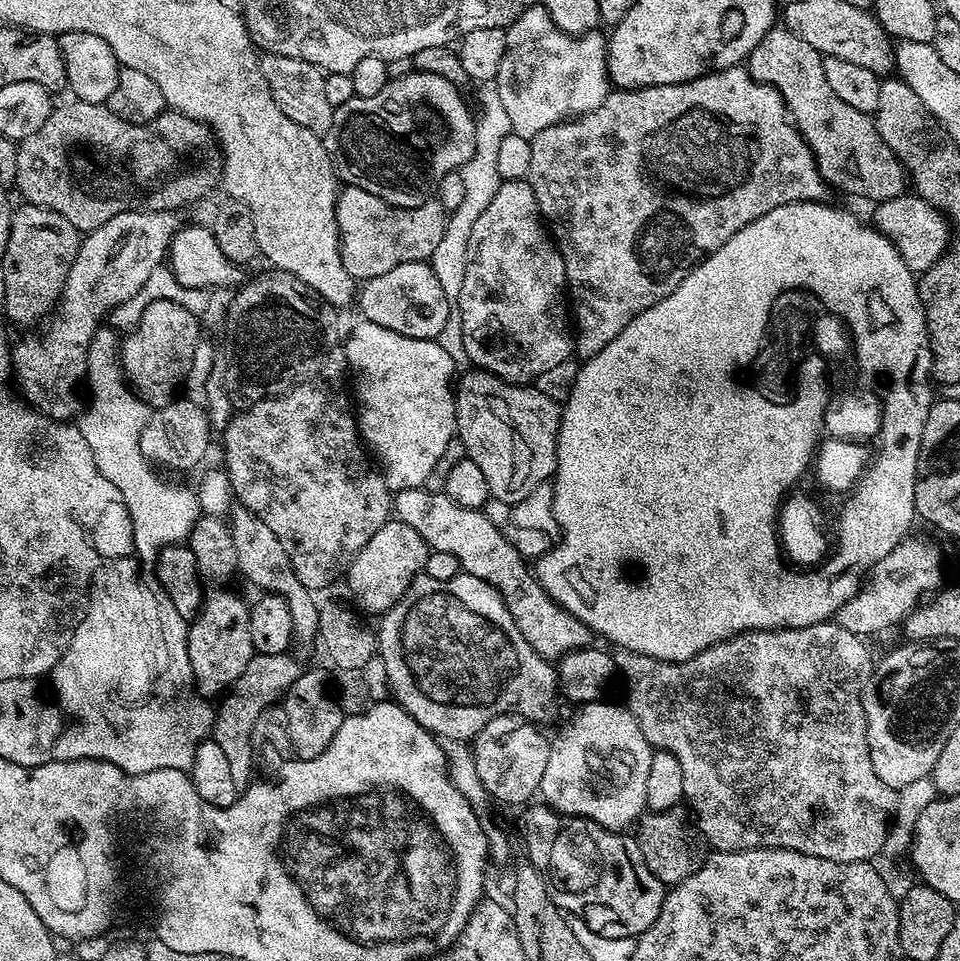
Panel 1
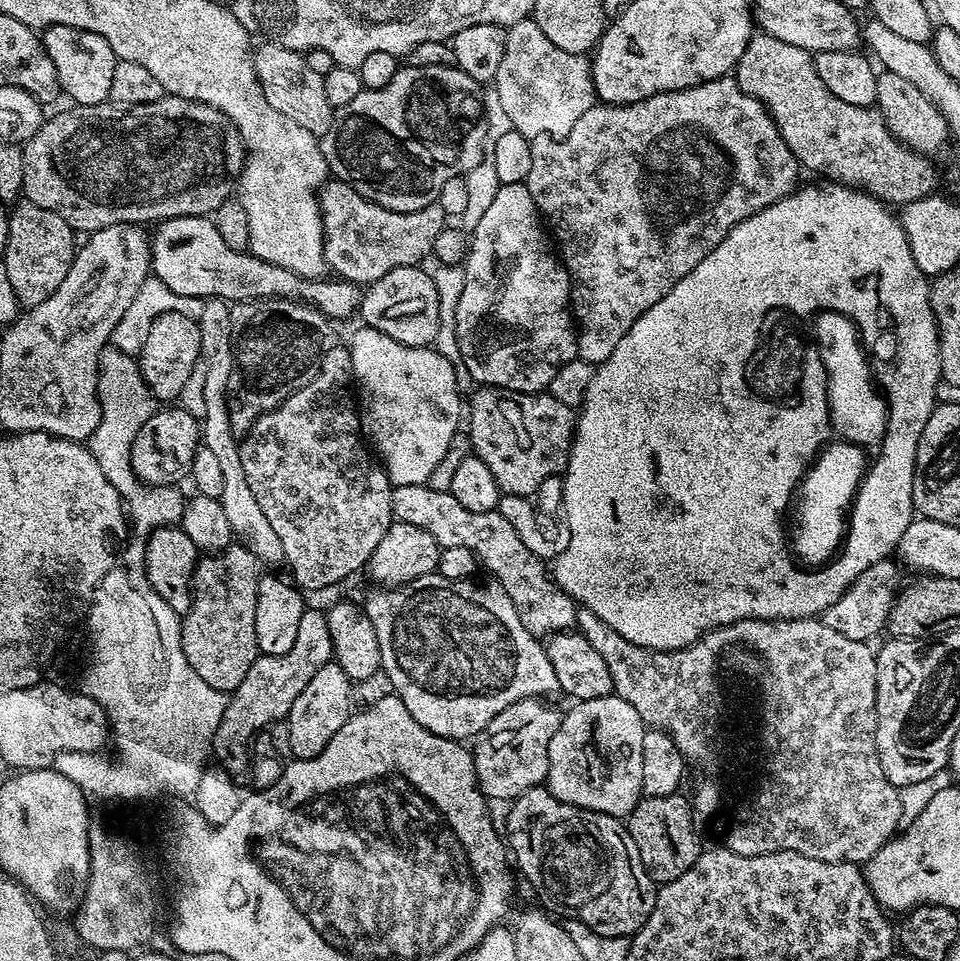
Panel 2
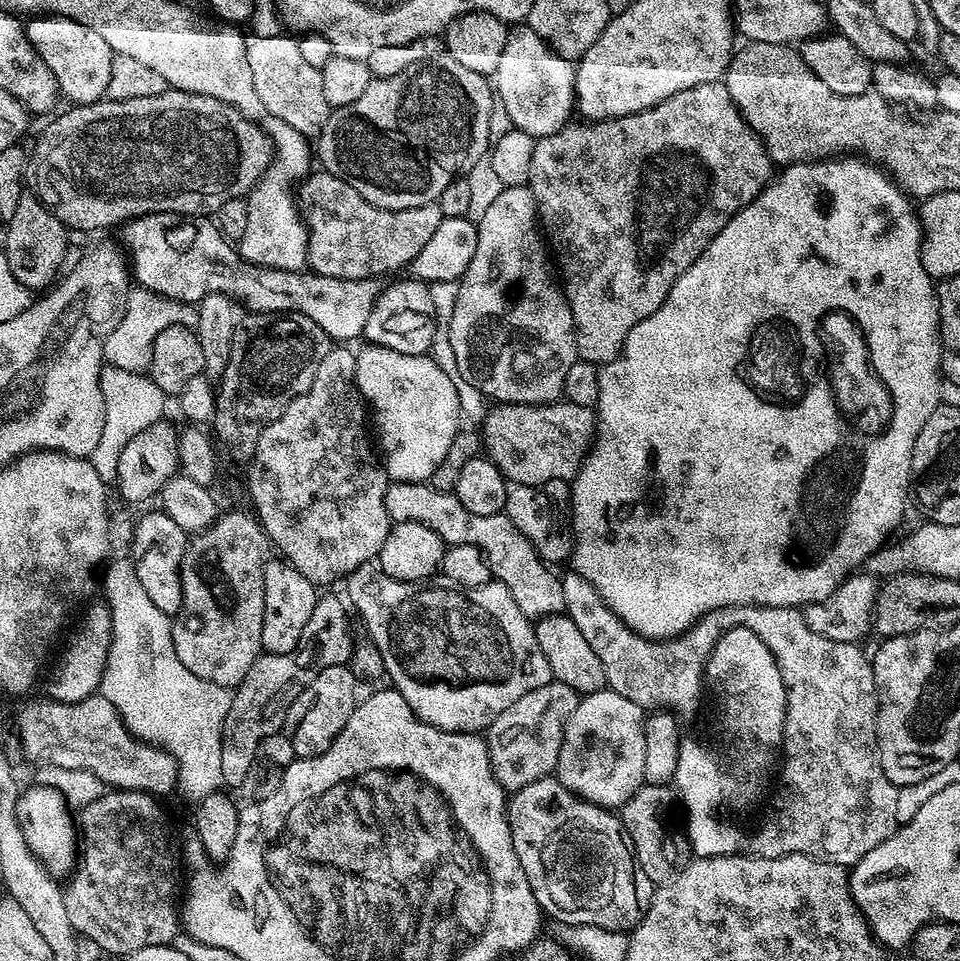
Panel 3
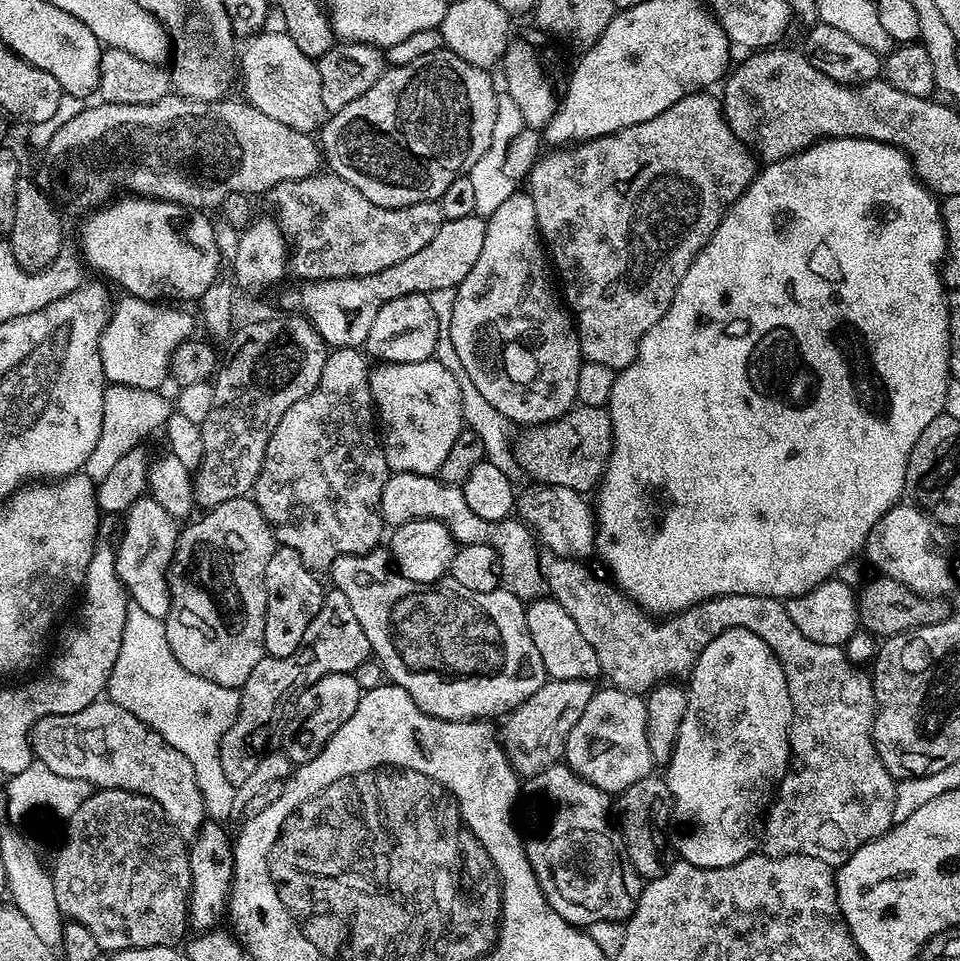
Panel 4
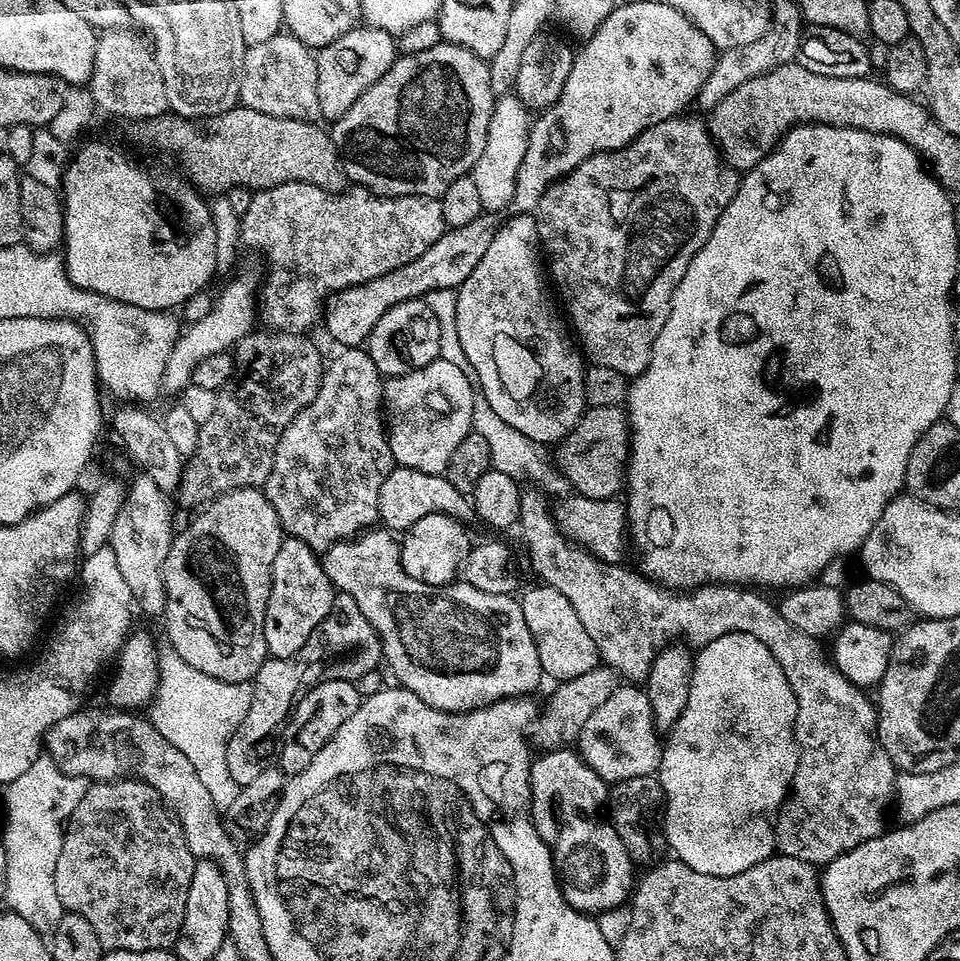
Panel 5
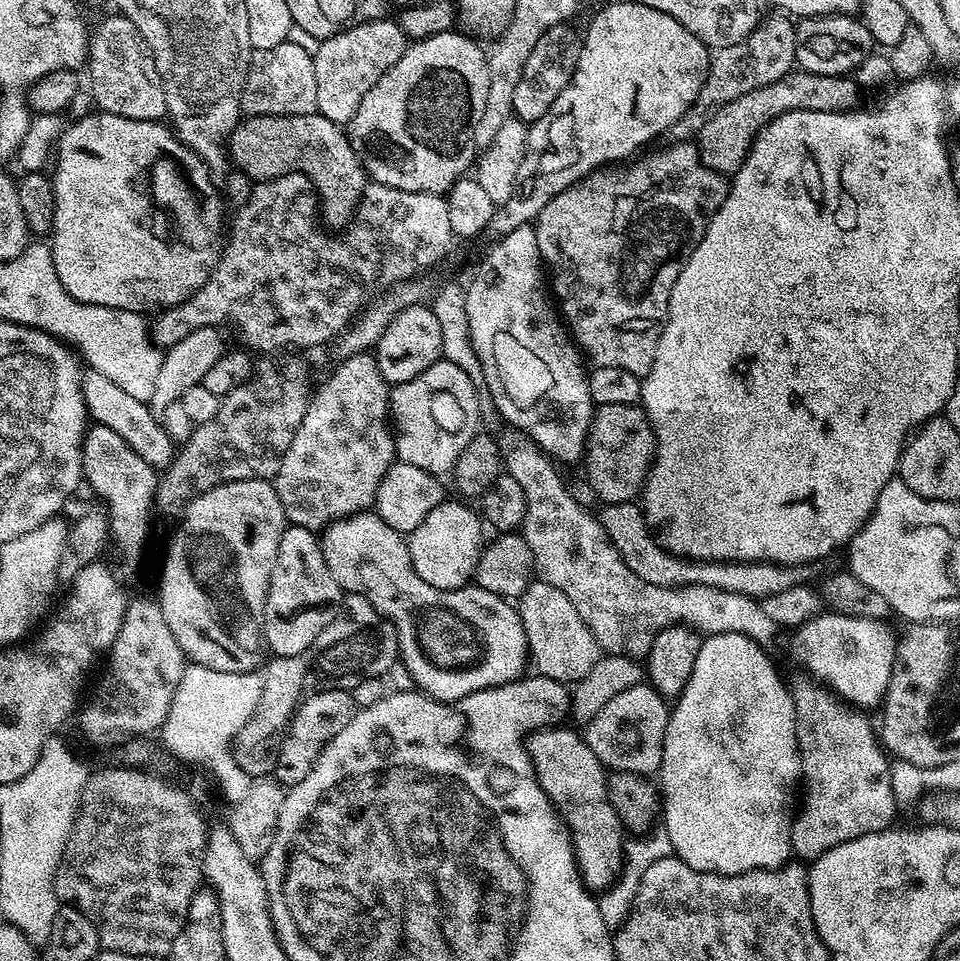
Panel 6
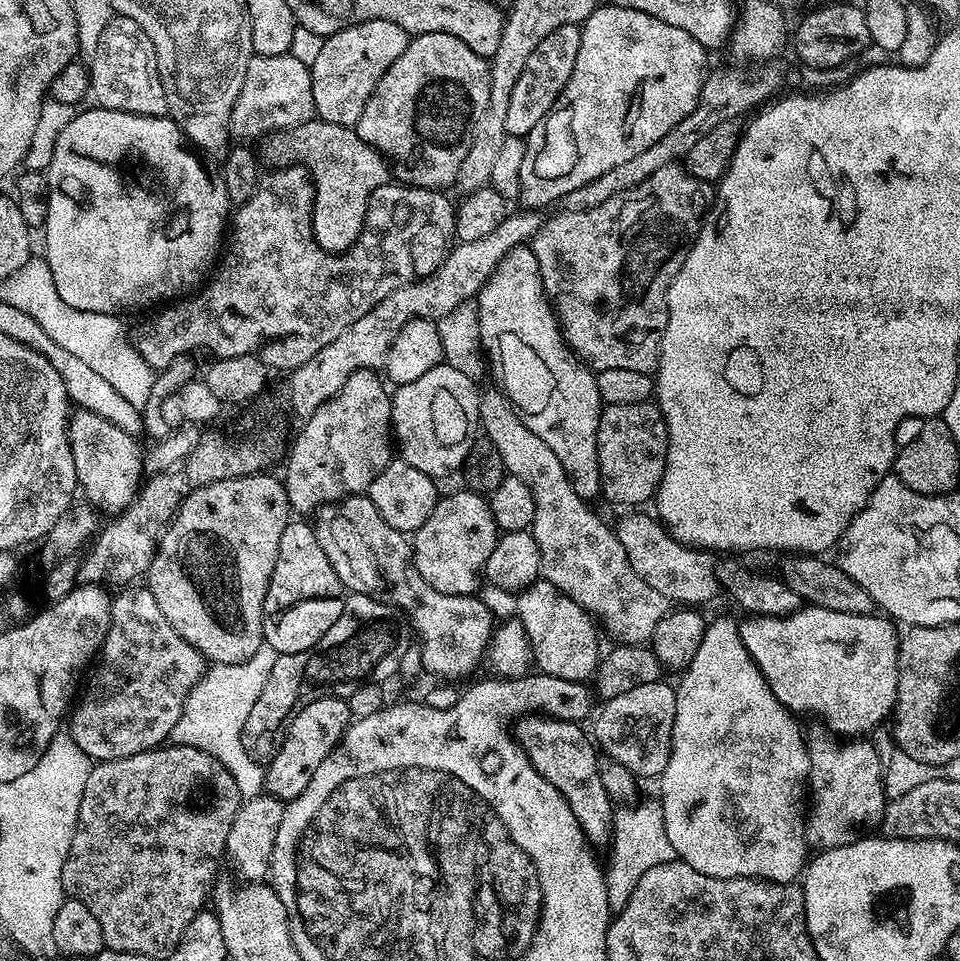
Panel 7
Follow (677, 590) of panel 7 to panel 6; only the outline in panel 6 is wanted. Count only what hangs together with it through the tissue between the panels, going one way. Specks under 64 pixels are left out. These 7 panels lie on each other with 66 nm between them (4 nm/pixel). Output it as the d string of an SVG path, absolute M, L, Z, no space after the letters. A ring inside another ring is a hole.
M633 501L626 503L607 504L599 513L600 524L608 532L612 544L619 550L620 557L626 566L638 577L651 585L666 586L667 588L684 585L704 585L712 589L730 590L752 599L764 599L770 594L790 590L793 586L810 586L817 583L824 574L823 565L819 561L806 564L778 565L764 561L754 563L737 563L736 561L721 560L686 560L675 557L663 545L648 527L643 509Z

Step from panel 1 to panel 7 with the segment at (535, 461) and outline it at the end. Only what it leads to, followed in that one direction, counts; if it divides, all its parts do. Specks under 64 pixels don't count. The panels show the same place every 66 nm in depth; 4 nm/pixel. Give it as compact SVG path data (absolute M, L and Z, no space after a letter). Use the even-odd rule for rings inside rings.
M604 404L598 422L596 453L603 499L612 504L634 504L630 506L644 506L647 500L649 503L660 488L668 457L668 431L659 404Z

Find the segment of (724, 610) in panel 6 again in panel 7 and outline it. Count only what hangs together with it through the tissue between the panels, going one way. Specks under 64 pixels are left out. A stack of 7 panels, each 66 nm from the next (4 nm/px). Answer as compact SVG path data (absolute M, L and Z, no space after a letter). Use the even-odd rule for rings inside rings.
M492 386L489 388L490 388L489 392L486 392L486 390L480 392L480 427L482 429L483 435L490 442L494 442L494 446L498 446L498 454L502 454L502 462L504 463L505 473L507 473L507 475L510 475L510 476L517 476L518 478L522 478L522 482L526 482L526 486L530 486L530 494L534 494L534 522L532 523L532 527L531 527L530 531L532 533L532 537L534 538L534 542L538 542L538 550L542 554L542 566L540 567L541 577L543 577L543 579L549 580L549 582L552 583L554 586L558 586L558 590L562 590L570 598L574 598L574 602L578 602L578 606L582 606L584 609L586 609L589 616L591 616L593 618L598 618L598 620L599 620L599 616L600 616L601 621L599 620L599 623L602 625L602 628L603 628L602 623L604 623L605 630L608 631L609 634L613 636L613 638L614 638L613 641L615 641L616 644L643 644L643 645L647 645L649 643L649 641L651 641L652 635L654 634L654 626L658 626L658 622L662 622L662 618L664 617L664 615L666 613L668 613L668 611L670 611L670 601L668 601L668 599L663 597L662 594L658 594L657 590L653 590L651 586L648 586L646 584L646 582L644 582L642 580L642 578L640 578L638 576L638 574L636 574L634 572L634 568L631 566L630 562L627 560L626 550L623 548L622 543L620 543L619 539L616 536L615 527L613 527L613 525L611 523L609 525L603 524L603 522L600 521L599 518L596 517L595 514L592 513L590 509L588 509L588 508L591 508L589 506L589 503L587 501L584 501L584 500L578 498L578 494L574 494L574 490L572 489L572 483L570 482L570 478L566 474L566 470L562 470L562 462L558 462L558 457L554 455L554 450L550 450L550 446L546 446L546 442L542 442L542 438L538 438L538 434L534 434L534 430L526 430L526 426L522 422L522 418L518 418L518 414L512 408L512 403L510 403L510 401L508 399L506 399L506 397L504 396L504 393L501 392L499 388L497 388L495 386Z

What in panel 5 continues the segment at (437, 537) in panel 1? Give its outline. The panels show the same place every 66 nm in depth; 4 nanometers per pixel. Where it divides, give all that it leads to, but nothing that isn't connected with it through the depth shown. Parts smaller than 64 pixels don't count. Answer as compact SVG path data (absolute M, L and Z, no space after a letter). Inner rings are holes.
M399 466L382 482L382 490L378 490L379 523L396 534L407 532L418 518L426 518L426 514L445 512L455 520L468 522L473 519L471 499L465 493L454 490L450 486L447 475L422 474L422 470L410 470Z

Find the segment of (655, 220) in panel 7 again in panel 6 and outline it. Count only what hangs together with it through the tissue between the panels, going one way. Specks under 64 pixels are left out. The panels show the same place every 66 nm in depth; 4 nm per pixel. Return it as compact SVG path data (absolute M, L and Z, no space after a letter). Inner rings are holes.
M668 142L665 148L660 148L657 152L650 153L649 156L643 156L641 155L639 159L632 162L637 162L637 164L612 166L607 170L597 170L590 173L589 176L584 177L574 186L562 190L562 194L558 194L550 202L546 202L546 206L542 206L542 210L534 221L538 250L547 271L550 273L550 288L558 301L559 315L581 353L589 361L592 359L593 365L618 366L621 370L630 370L630 374L641 378L647 376L648 371L654 366L654 354L658 350L664 321L668 319L668 303L670 302L670 294L678 282L678 274L682 274L682 266L686 266L686 262L690 258L690 254L694 254L698 242L702 242L702 234L706 234L709 218L722 206L722 202L728 197L730 187L729 181L721 173L710 170L701 162L700 149L695 143Z

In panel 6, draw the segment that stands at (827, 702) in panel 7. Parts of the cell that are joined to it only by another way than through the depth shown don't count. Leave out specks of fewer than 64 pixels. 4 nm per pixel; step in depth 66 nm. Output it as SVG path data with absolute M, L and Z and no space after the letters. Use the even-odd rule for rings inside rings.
M824 610L791 633L792 656L808 671L805 673L811 679L835 692L841 700L861 710L869 710L883 701L896 661L898 636L888 626L882 620Z

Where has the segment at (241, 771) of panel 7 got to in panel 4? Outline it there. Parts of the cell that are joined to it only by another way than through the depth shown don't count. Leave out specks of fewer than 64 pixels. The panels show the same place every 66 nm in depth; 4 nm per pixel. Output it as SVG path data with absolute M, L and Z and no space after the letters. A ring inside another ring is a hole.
M132 606L126 614L122 650L118 650L118 662L114 662L106 696L111 703L122 706L125 712L134 714L143 724L162 734L174 750L182 750L190 758L200 793L204 795L205 813L213 821L227 821L227 816L236 808L238 788L222 774L220 743L240 709L239 691L190 674L174 658L174 650L166 642L164 621L150 618L146 610Z

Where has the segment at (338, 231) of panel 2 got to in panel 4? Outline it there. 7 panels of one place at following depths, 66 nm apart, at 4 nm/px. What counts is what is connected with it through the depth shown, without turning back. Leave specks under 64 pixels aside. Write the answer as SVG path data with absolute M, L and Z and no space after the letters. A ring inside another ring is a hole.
M331 174L307 176L301 180L287 180L271 188L266 200L276 207L275 219L290 241L290 272L301 281L329 280L347 276L365 276L384 272L386 266L395 266L402 258L418 254L434 234L444 225L439 203L427 200L401 208L374 206L362 190L354 190L350 182Z

